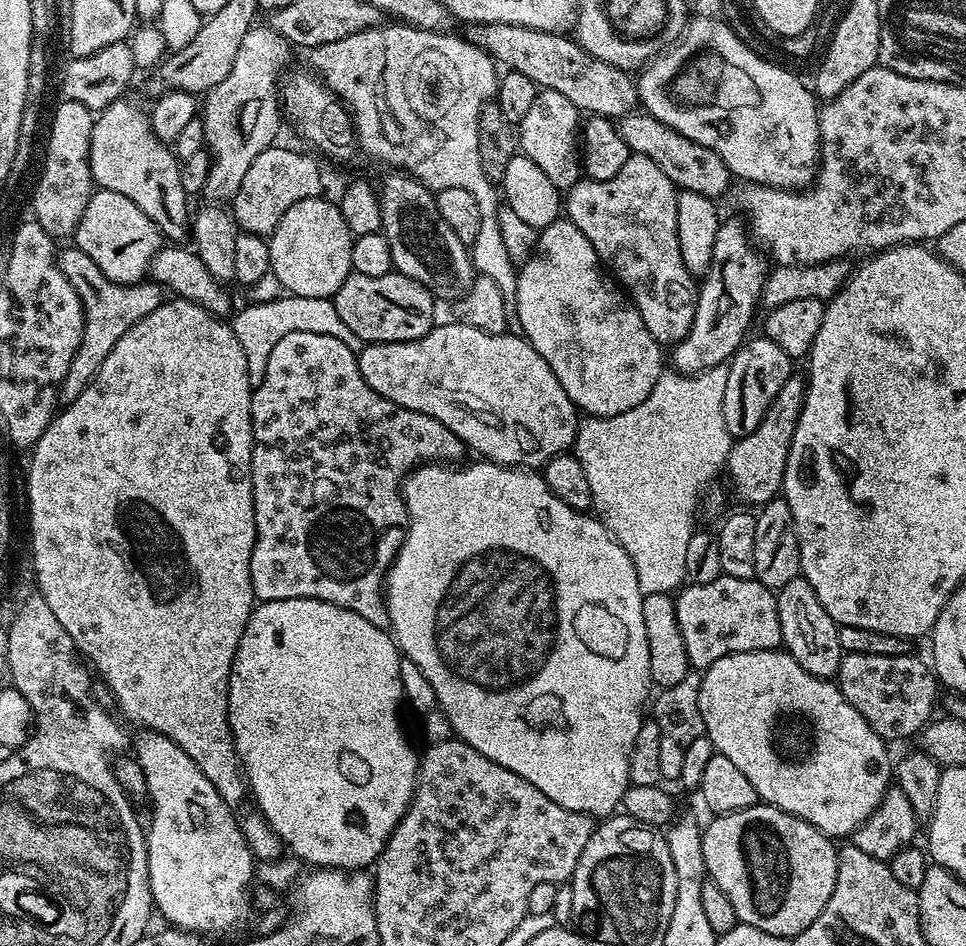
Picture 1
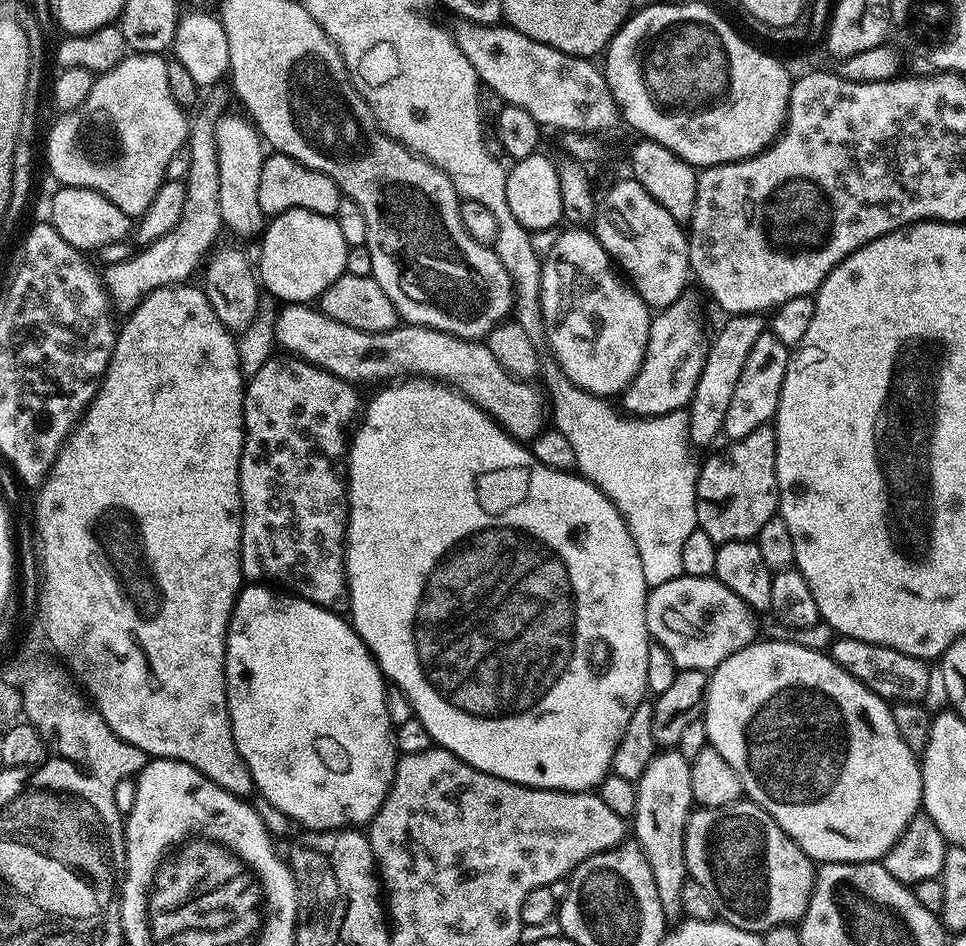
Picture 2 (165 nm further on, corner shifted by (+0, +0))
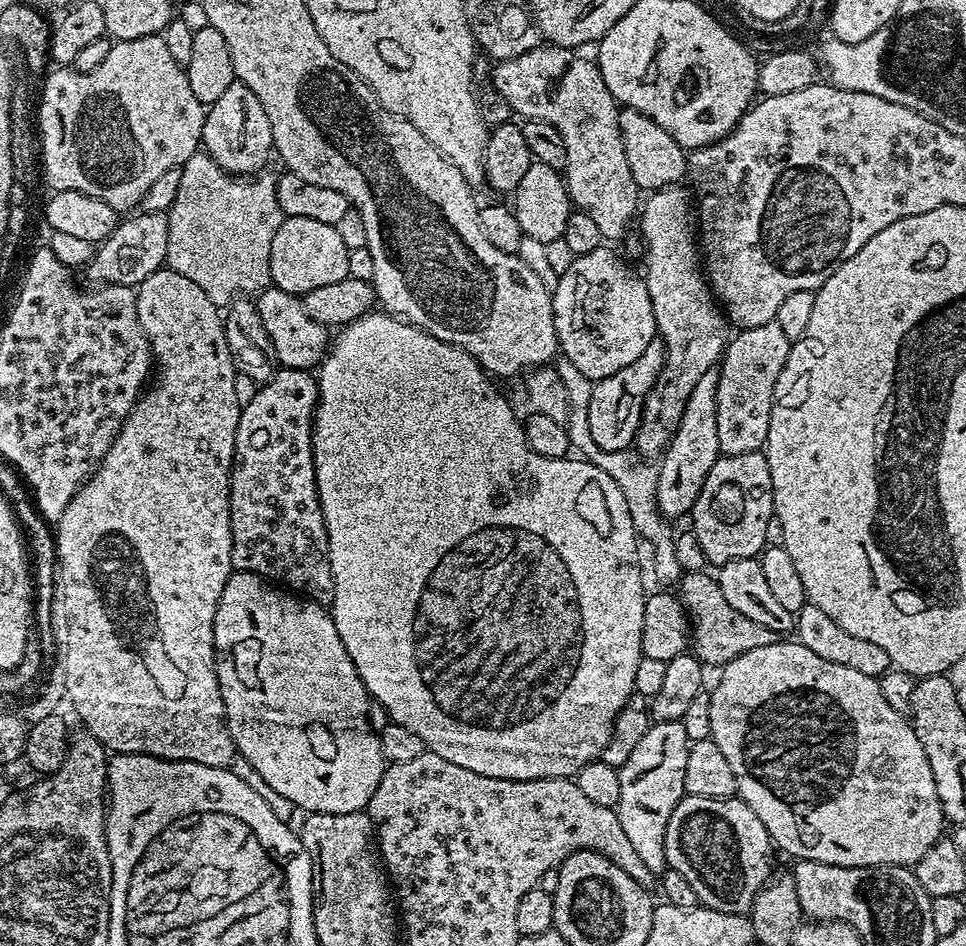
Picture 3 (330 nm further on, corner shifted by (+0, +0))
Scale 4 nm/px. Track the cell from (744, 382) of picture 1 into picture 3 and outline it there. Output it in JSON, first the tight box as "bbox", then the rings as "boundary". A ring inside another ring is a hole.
{"bbox":[716,323,792,456],"boundary":[[[776,323],[739,329],[729,339],[718,365],[716,397],[718,398],[718,446],[725,456],[759,452],[770,434],[770,414],[774,386],[792,349],[782,326]]]}

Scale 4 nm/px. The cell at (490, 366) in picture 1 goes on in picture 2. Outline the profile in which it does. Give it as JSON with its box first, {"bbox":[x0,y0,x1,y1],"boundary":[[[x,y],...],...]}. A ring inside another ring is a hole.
{"bbox":[275,304,545,442],"boundary":[[[289,304],[282,310],[276,320],[275,343],[285,353],[317,364],[338,378],[349,382],[396,382],[401,378],[443,382],[475,402],[514,440],[531,442],[545,431],[545,397],[528,385],[531,383],[501,368],[494,354],[490,354],[487,343],[463,340],[449,332],[415,326],[397,326],[388,332],[363,332],[354,326],[334,322],[334,318],[308,304]]]}

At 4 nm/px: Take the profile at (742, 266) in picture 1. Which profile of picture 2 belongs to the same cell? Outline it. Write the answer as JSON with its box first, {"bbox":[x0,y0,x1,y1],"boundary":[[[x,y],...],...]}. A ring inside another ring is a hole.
{"bbox":[622,294,709,416],"boundary":[[[685,294],[670,307],[659,309],[650,322],[642,366],[622,393],[623,411],[634,416],[661,416],[687,409],[702,366],[706,366],[709,343],[709,333],[704,333],[704,308],[698,297]]]}

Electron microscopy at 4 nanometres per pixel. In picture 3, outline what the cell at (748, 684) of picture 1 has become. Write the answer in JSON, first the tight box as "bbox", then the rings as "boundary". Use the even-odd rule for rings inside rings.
{"bbox":[710,642,946,868],"boundary":[[[779,642],[770,646],[759,647],[756,650],[749,650],[740,657],[734,658],[728,664],[723,665],[719,669],[720,677],[716,680],[716,685],[710,688],[712,697],[710,698],[710,730],[712,731],[710,739],[718,746],[718,750],[722,750],[722,755],[729,760],[731,768],[734,770],[734,778],[736,779],[736,790],[739,799],[746,802],[746,806],[750,806],[750,810],[754,810],[754,814],[758,814],[758,818],[762,818],[762,826],[766,826],[766,830],[770,834],[773,845],[777,849],[780,848],[784,852],[789,852],[792,858],[796,860],[813,860],[819,864],[833,864],[834,866],[846,866],[847,868],[876,868],[877,866],[914,866],[917,862],[940,841],[945,835],[944,827],[946,821],[944,811],[940,805],[938,798],[938,786],[934,782],[934,770],[930,770],[930,762],[926,758],[926,750],[922,750],[922,742],[918,742],[918,734],[912,728],[909,717],[898,714],[894,710],[890,710],[890,702],[886,702],[886,698],[882,698],[882,690],[880,689],[880,681],[877,677],[867,676],[866,674],[858,674],[858,670],[849,670],[846,666],[838,666],[834,662],[826,662],[822,658],[818,658],[818,654],[806,650],[806,646],[802,646],[799,642]]]}

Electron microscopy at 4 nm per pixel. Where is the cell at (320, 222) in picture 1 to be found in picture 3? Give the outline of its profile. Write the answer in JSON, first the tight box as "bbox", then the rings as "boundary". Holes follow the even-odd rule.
{"bbox":[270,217,348,297],"boundary":[[[287,217],[278,226],[270,246],[272,284],[286,294],[303,297],[318,286],[342,282],[348,275],[348,247],[342,242],[335,224],[314,222],[314,218]]]}

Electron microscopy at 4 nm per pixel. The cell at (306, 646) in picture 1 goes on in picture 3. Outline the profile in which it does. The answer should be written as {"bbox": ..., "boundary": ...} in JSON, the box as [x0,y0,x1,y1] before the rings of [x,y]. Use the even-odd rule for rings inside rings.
{"bbox":[214,571,386,814],"boundary":[[[233,571],[222,590],[222,598],[214,614],[214,646],[218,686],[224,703],[224,719],[228,721],[228,729],[232,741],[236,743],[237,753],[242,758],[246,758],[246,761],[262,774],[263,781],[267,785],[288,798],[294,808],[301,808],[308,813],[321,812],[322,814],[350,814],[365,811],[374,790],[378,790],[378,782],[384,773],[386,761],[382,754],[379,735],[373,732],[368,721],[370,697],[364,689],[364,683],[354,662],[350,662],[350,654],[346,654],[346,646],[342,646],[342,638],[338,638],[338,630],[332,621],[331,611],[325,605],[316,604],[313,600],[301,598],[291,591],[273,586],[265,577],[257,576],[255,572]]]}

